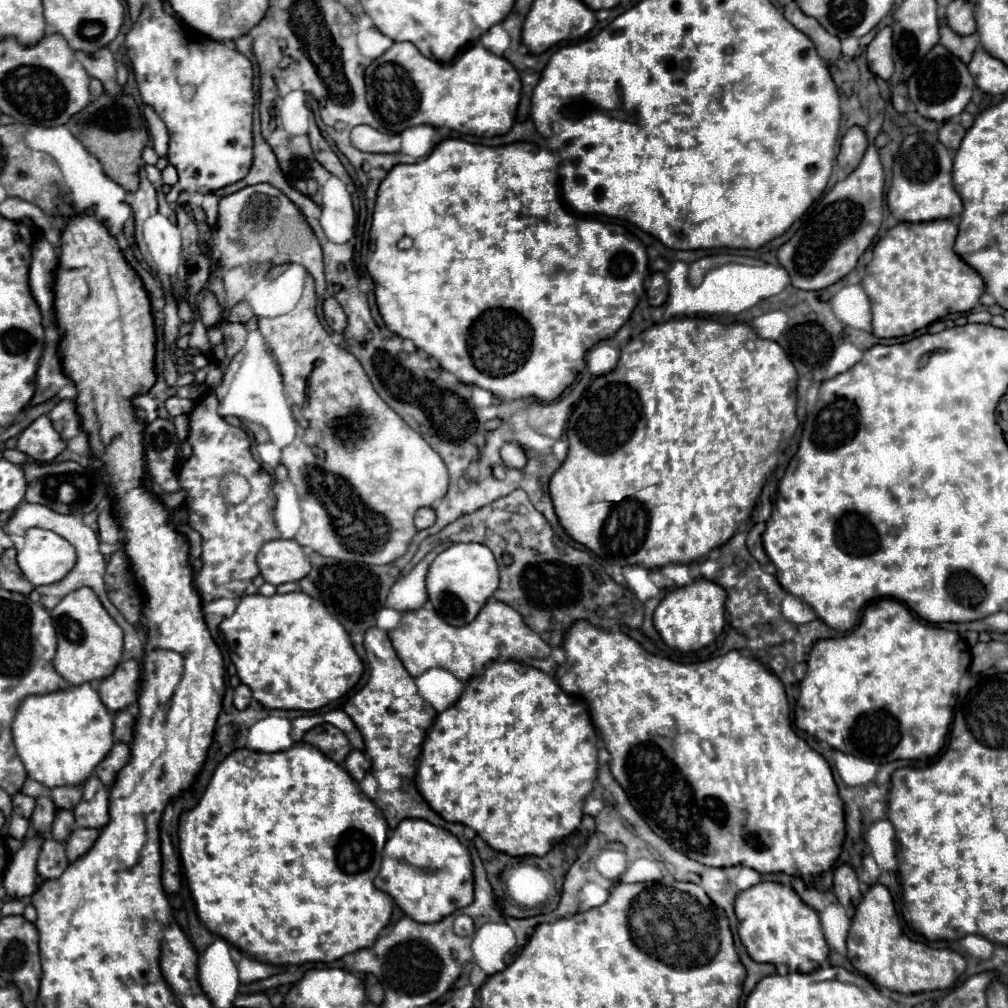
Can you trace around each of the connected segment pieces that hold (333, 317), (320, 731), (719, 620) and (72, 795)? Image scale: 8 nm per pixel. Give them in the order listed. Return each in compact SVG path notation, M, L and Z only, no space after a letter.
M328 297L324 301L324 317L326 317L326 321L328 321L328 325L330 325L332 331L344 333L344 329L348 325L348 317L346 317L344 309L340 307L340 303L334 297Z
M318 725L316 729L310 729L304 735L304 741L320 749L326 757L336 763L344 763L344 757L348 757L348 753L352 751L348 737L334 725Z
M696 577L690 585L680 589L676 587L664 595L664 599L654 611L654 627L658 629L668 647L684 653L698 651L710 645L722 633L726 623L724 603L726 603L726 593L720 585L704 577Z
M54 787L50 797L58 809L74 809L82 797L82 787Z

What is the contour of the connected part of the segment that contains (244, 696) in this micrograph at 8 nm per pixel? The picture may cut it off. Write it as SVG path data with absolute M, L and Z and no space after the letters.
M238 685L234 689L234 705L236 705L236 709L246 709L250 705L250 699L252 699L252 691L248 689L248 685Z

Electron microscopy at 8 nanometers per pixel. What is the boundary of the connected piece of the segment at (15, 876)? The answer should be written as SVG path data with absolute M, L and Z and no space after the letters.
M36 835L34 839L26 841L20 851L16 851L8 863L4 873L4 889L10 897L22 899L30 897L36 889L36 859L40 853L42 837Z

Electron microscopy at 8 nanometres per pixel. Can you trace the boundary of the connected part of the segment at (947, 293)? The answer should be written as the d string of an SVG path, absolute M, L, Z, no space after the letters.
M952 219L920 221L920 223L898 223L892 227L886 237L882 237L872 249L872 261L866 265L866 275L862 287L872 303L872 333L876 337L902 337L912 335L914 331L942 319L948 313L966 313L974 309L984 293L986 285L980 273L964 263L954 253L954 239L958 227Z

